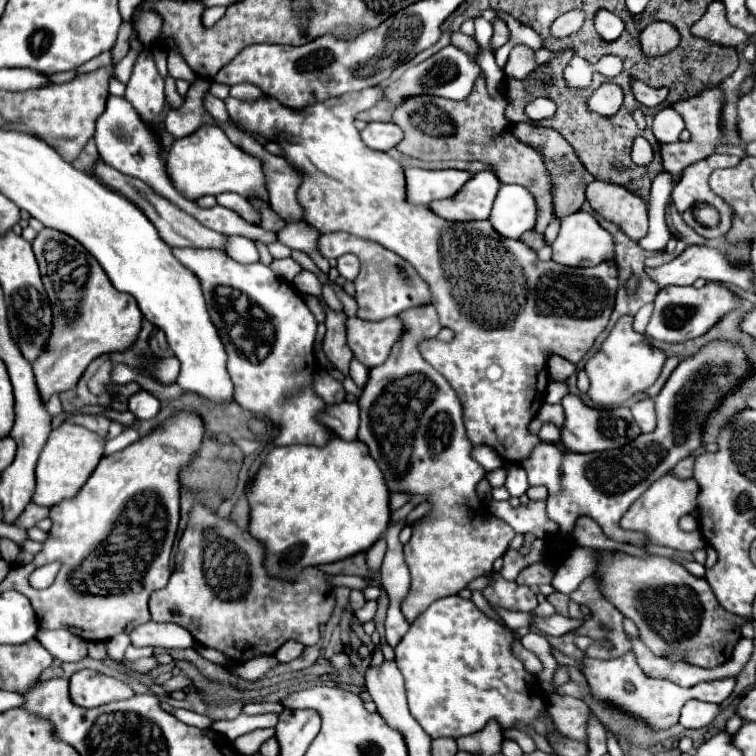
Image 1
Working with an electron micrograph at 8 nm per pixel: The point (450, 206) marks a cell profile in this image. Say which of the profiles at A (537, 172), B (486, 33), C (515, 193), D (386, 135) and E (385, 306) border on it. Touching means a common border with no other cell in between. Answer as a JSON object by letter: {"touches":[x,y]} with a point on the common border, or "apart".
{"A":{"touches":[494,173]},"B":"apart","C":{"touches":[493,201]},"D":"apart","E":"apart"}

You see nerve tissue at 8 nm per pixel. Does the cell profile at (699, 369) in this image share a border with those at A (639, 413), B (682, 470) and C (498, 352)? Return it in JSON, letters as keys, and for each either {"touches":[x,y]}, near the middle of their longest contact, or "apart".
{"A":{"touches":[656,418]},"B":{"touches":[679,462]},"C":{"touches":[531,452]}}

